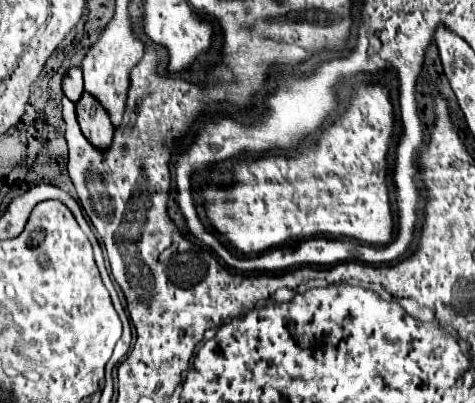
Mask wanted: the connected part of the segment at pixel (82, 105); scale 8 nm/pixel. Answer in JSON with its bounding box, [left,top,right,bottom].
[76,92,114,150]

